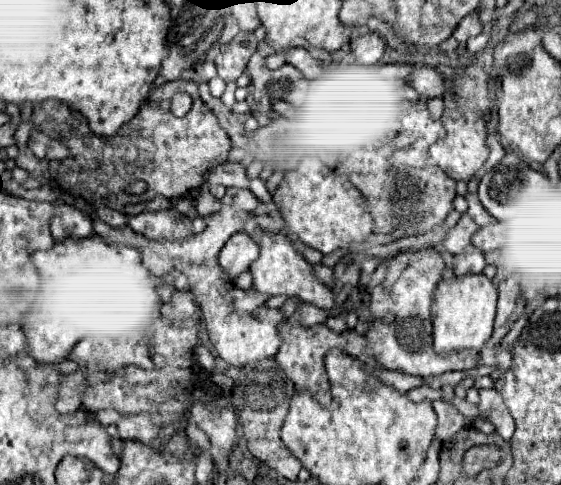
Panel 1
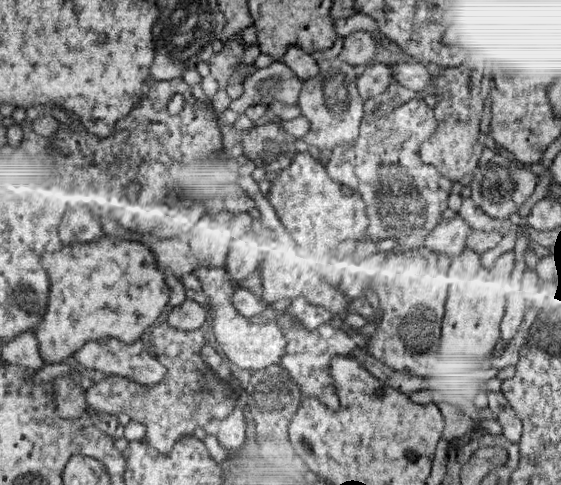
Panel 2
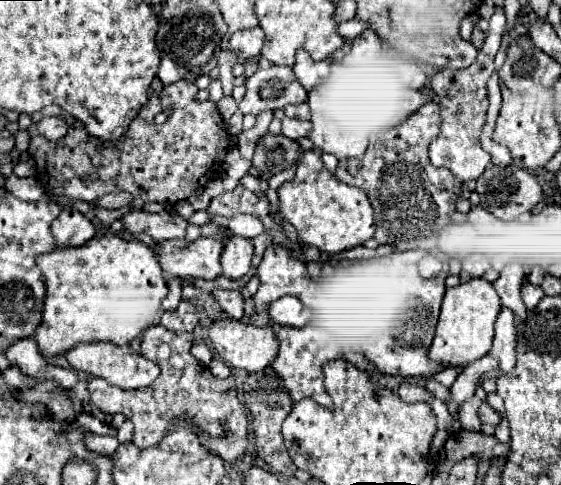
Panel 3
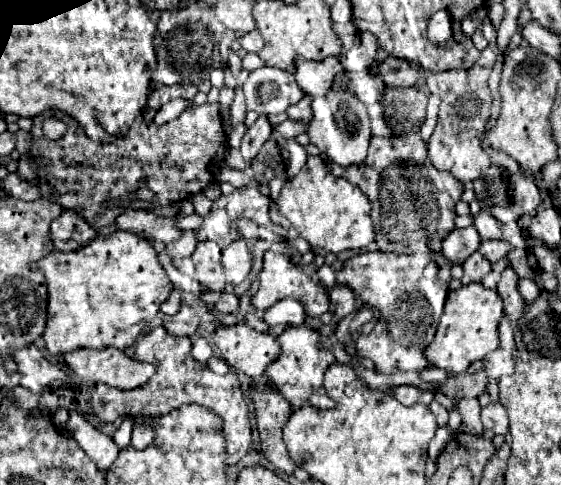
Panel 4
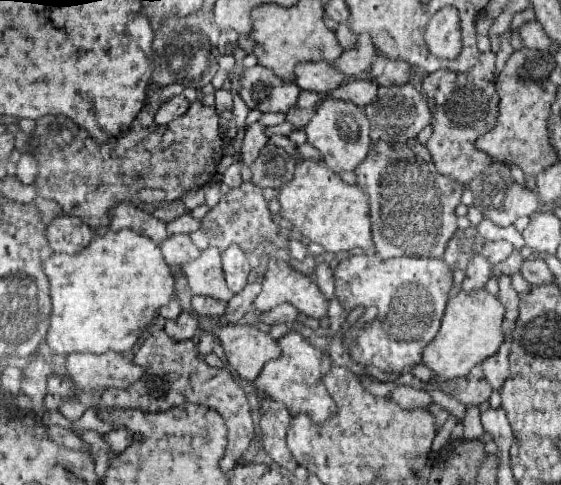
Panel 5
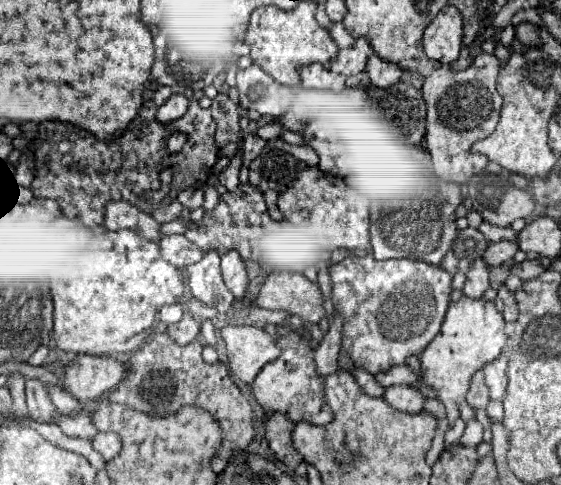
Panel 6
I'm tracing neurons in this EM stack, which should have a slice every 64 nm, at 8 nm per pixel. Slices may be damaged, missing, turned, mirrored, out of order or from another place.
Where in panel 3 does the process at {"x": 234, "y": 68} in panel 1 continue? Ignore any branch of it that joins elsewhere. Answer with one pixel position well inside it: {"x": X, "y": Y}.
{"x": 227, "y": 61}

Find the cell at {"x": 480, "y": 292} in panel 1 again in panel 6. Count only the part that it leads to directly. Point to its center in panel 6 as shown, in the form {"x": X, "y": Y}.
{"x": 473, "y": 335}

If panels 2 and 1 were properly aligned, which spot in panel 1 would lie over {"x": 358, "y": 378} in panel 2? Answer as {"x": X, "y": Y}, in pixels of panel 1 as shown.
{"x": 351, "y": 376}

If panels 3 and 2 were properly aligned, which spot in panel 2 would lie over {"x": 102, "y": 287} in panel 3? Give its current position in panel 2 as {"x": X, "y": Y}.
{"x": 109, "y": 289}

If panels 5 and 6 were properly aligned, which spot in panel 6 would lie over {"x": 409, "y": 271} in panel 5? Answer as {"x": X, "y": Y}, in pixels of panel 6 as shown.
{"x": 409, "y": 271}

